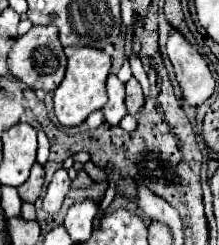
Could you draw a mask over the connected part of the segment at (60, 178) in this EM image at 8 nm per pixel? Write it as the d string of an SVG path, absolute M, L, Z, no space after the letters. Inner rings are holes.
M57 169L47 191L45 191L45 197L43 197L43 203L41 203L43 211L47 211L49 215L55 215L61 209L61 203L69 191L69 183L71 183L71 179L69 179L67 171Z

